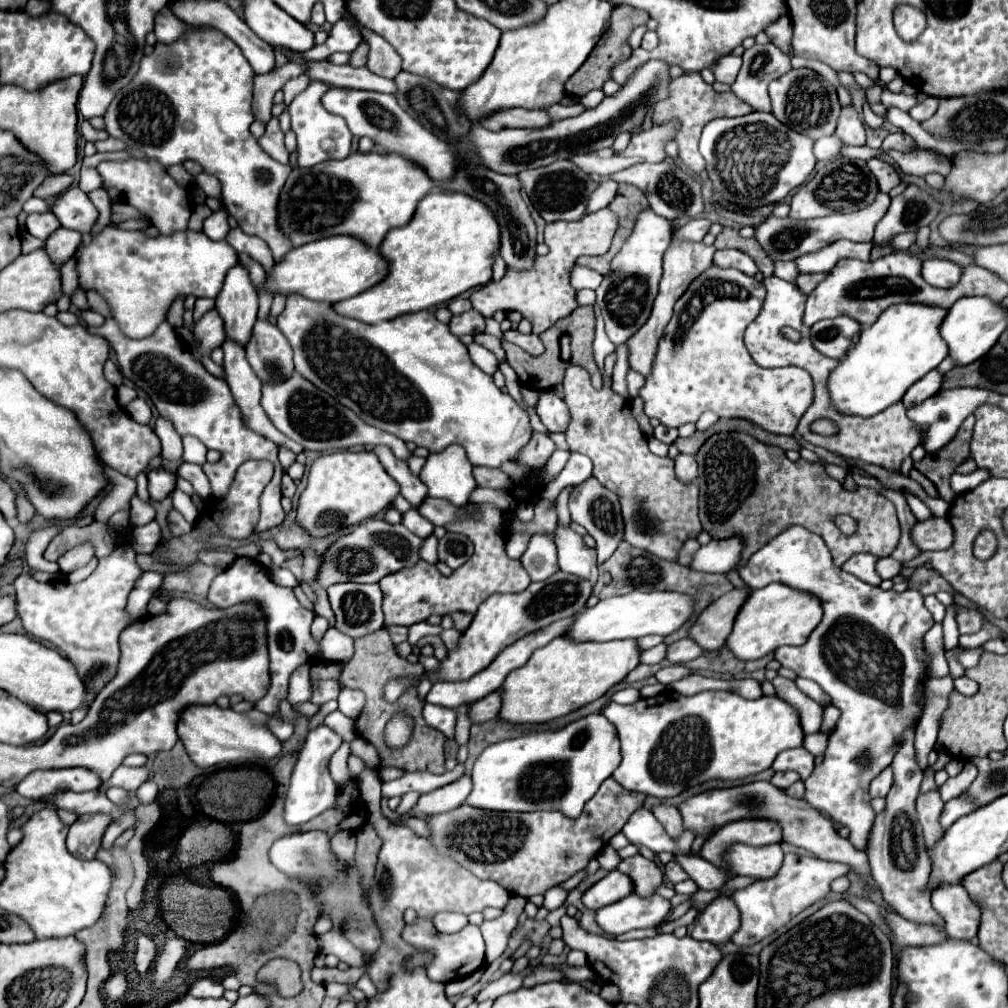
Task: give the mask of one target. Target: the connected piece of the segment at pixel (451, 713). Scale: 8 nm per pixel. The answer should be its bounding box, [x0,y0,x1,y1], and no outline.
[423,702,457,738]

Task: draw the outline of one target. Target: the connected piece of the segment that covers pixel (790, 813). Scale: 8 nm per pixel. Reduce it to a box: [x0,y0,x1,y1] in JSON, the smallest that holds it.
[679,782,871,882]

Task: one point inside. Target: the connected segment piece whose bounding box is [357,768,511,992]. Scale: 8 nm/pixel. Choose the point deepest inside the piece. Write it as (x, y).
(410, 873)

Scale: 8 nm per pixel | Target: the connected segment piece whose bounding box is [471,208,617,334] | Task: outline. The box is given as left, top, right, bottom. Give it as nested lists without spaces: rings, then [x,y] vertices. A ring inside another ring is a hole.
[[[609,208],[597,210],[593,214],[583,216],[577,222],[563,222],[557,220],[553,224],[545,226],[545,244],[551,246],[547,256],[537,256],[537,262],[531,270],[525,272],[513,272],[507,268],[507,274],[499,282],[489,282],[475,290],[471,294],[471,304],[475,310],[479,310],[485,318],[491,318],[497,310],[521,312],[523,318],[527,318],[533,324],[533,334],[545,332],[549,326],[553,326],[559,318],[569,316],[577,308],[577,290],[569,284],[571,268],[575,266],[575,260],[583,254],[587,256],[601,256],[609,250],[611,240],[617,232],[617,216]]]

